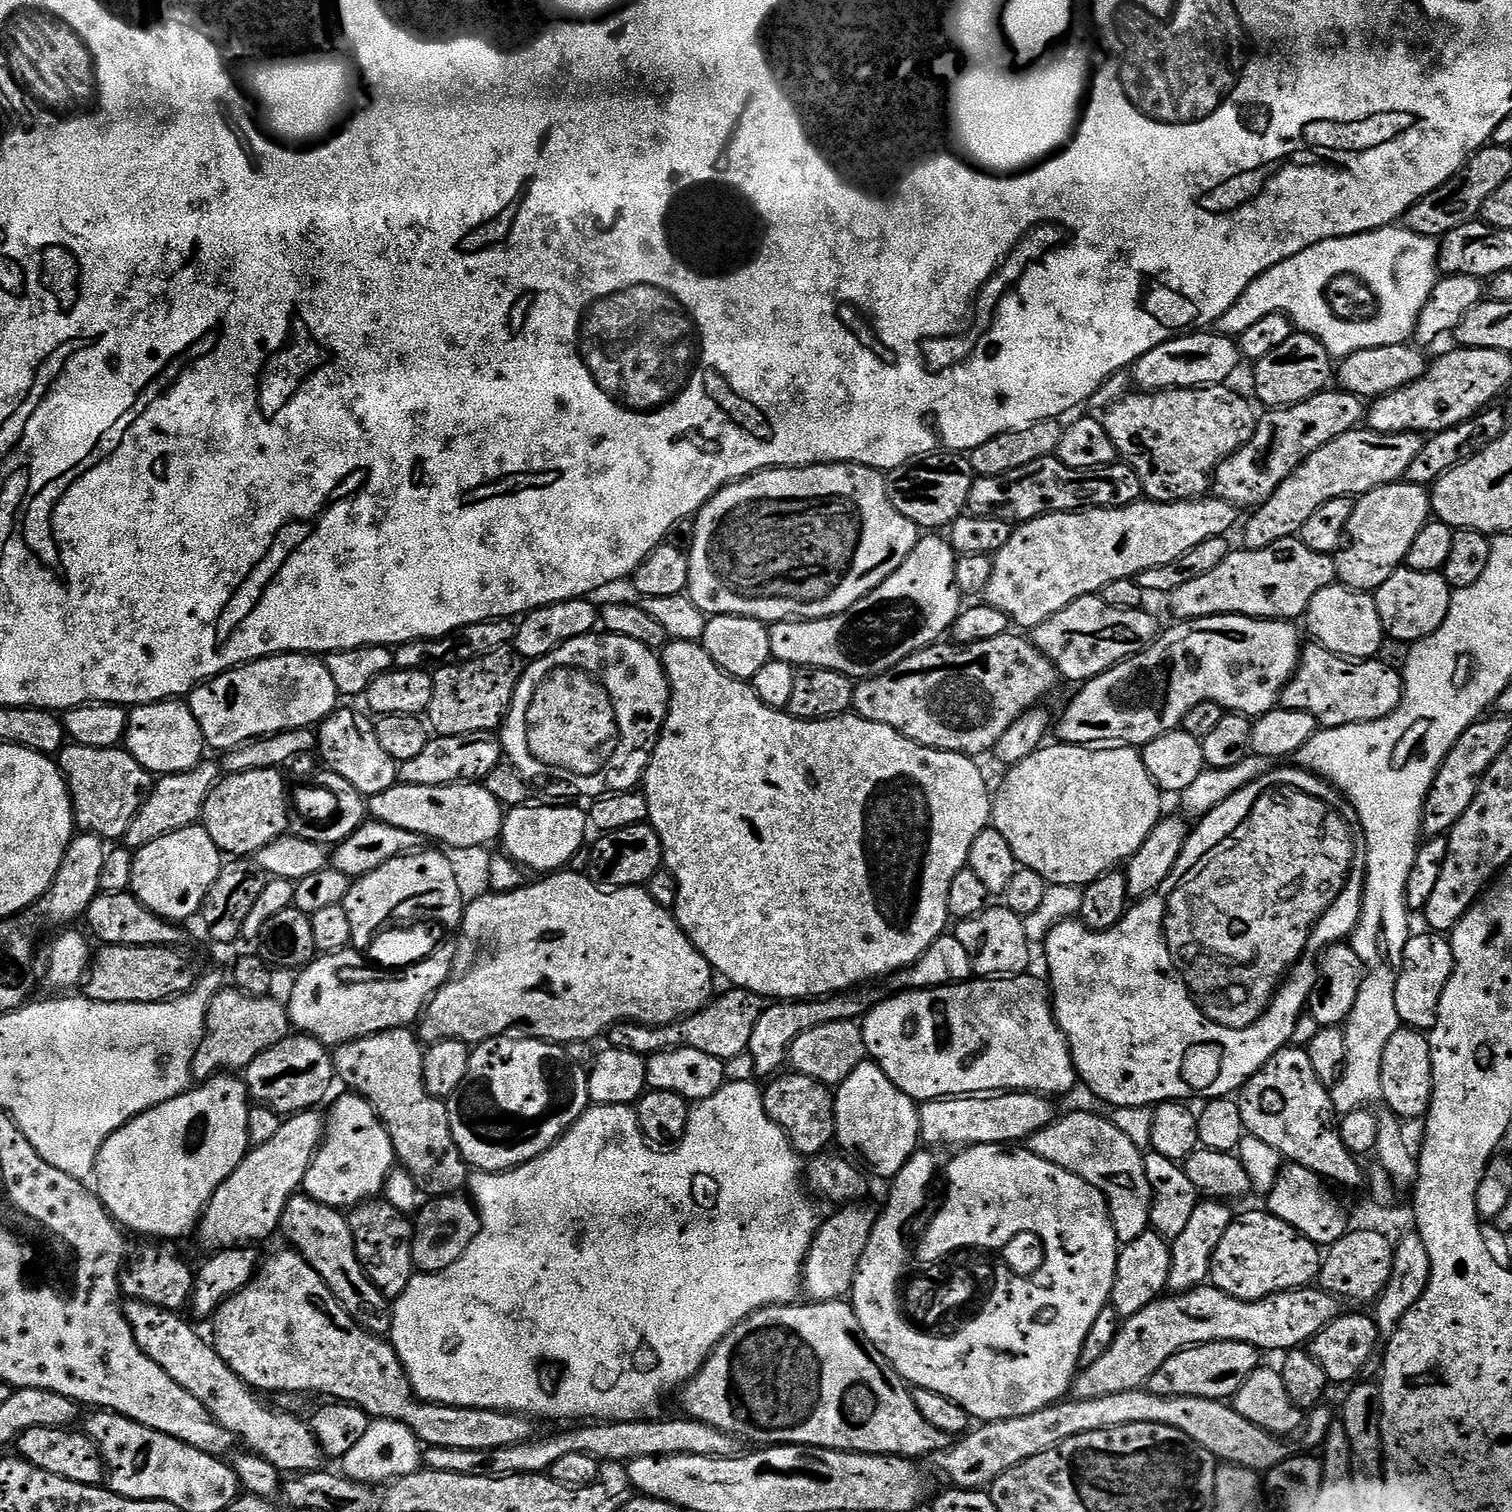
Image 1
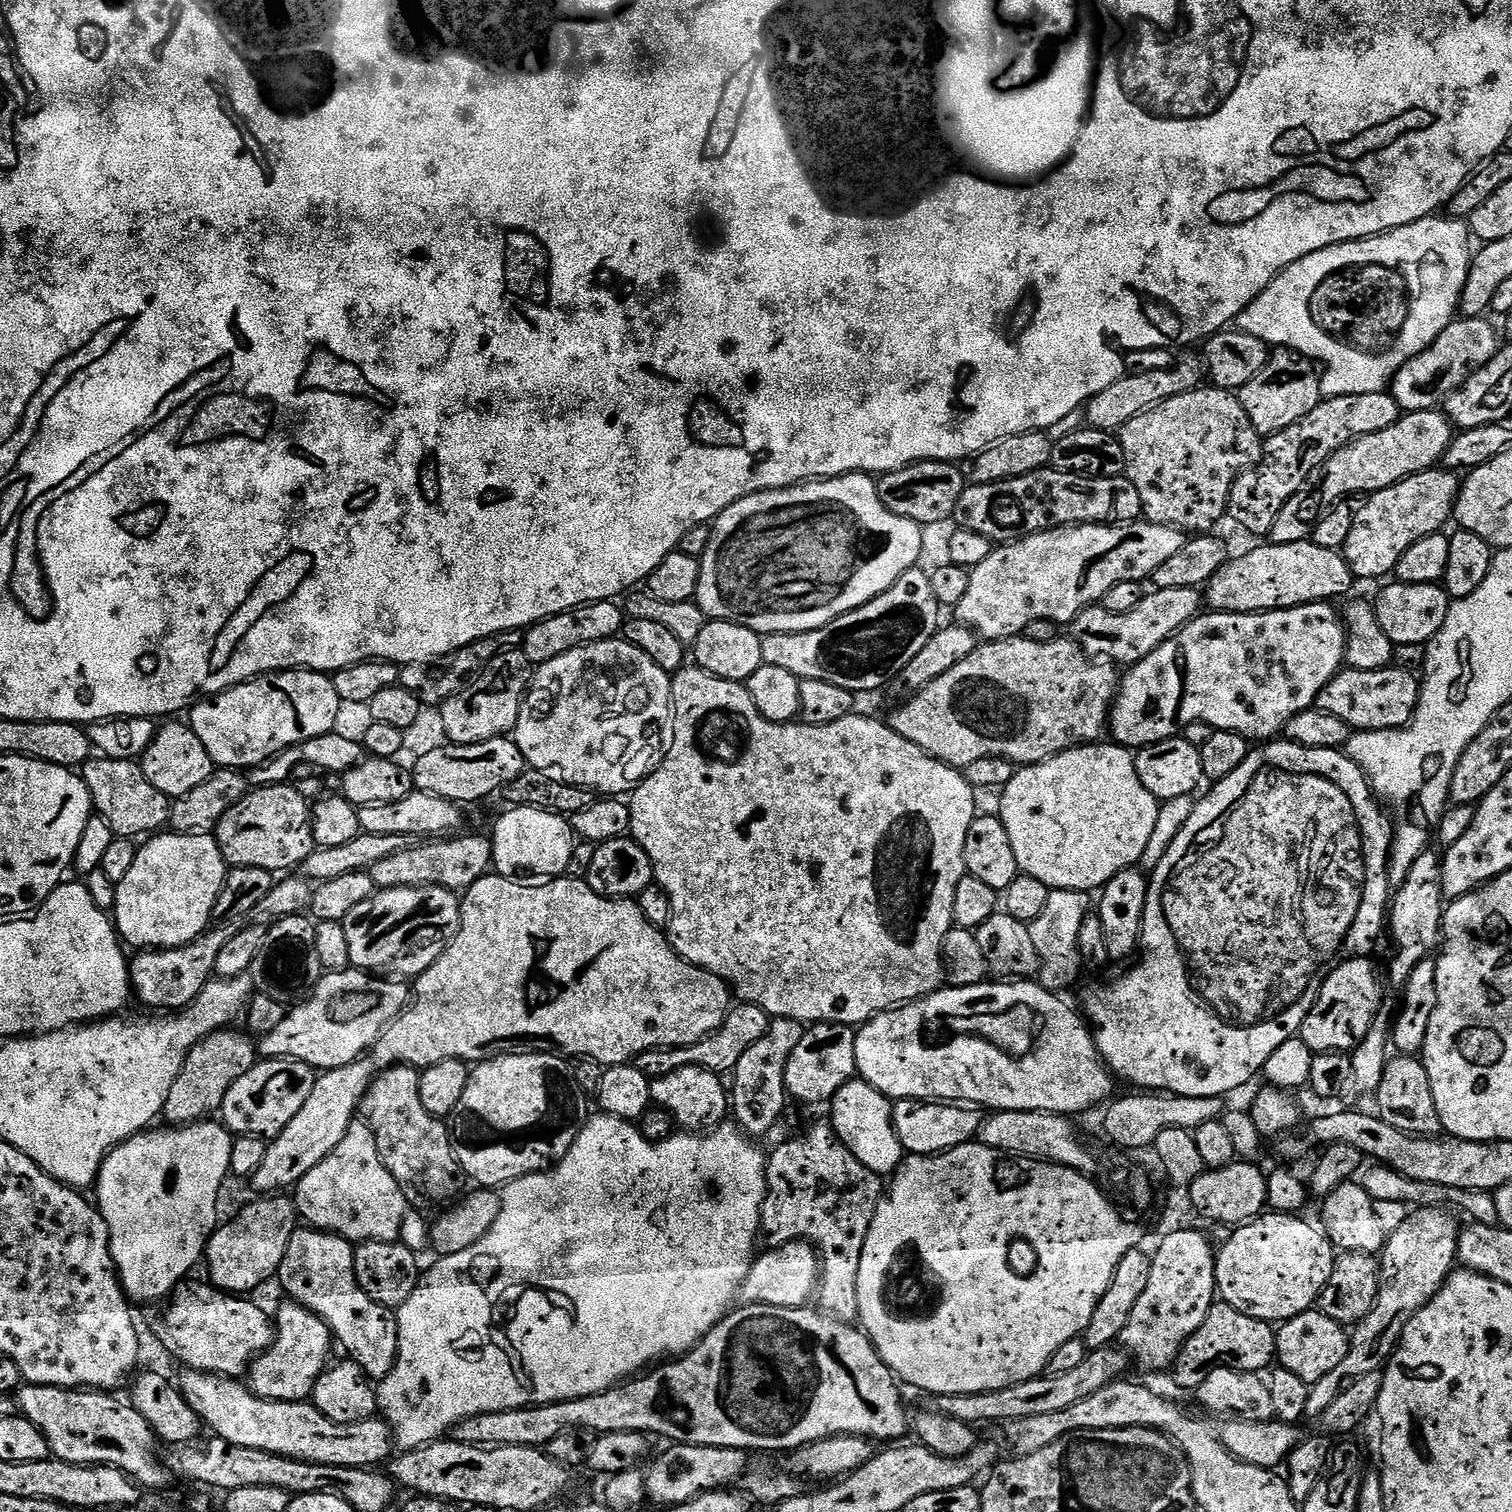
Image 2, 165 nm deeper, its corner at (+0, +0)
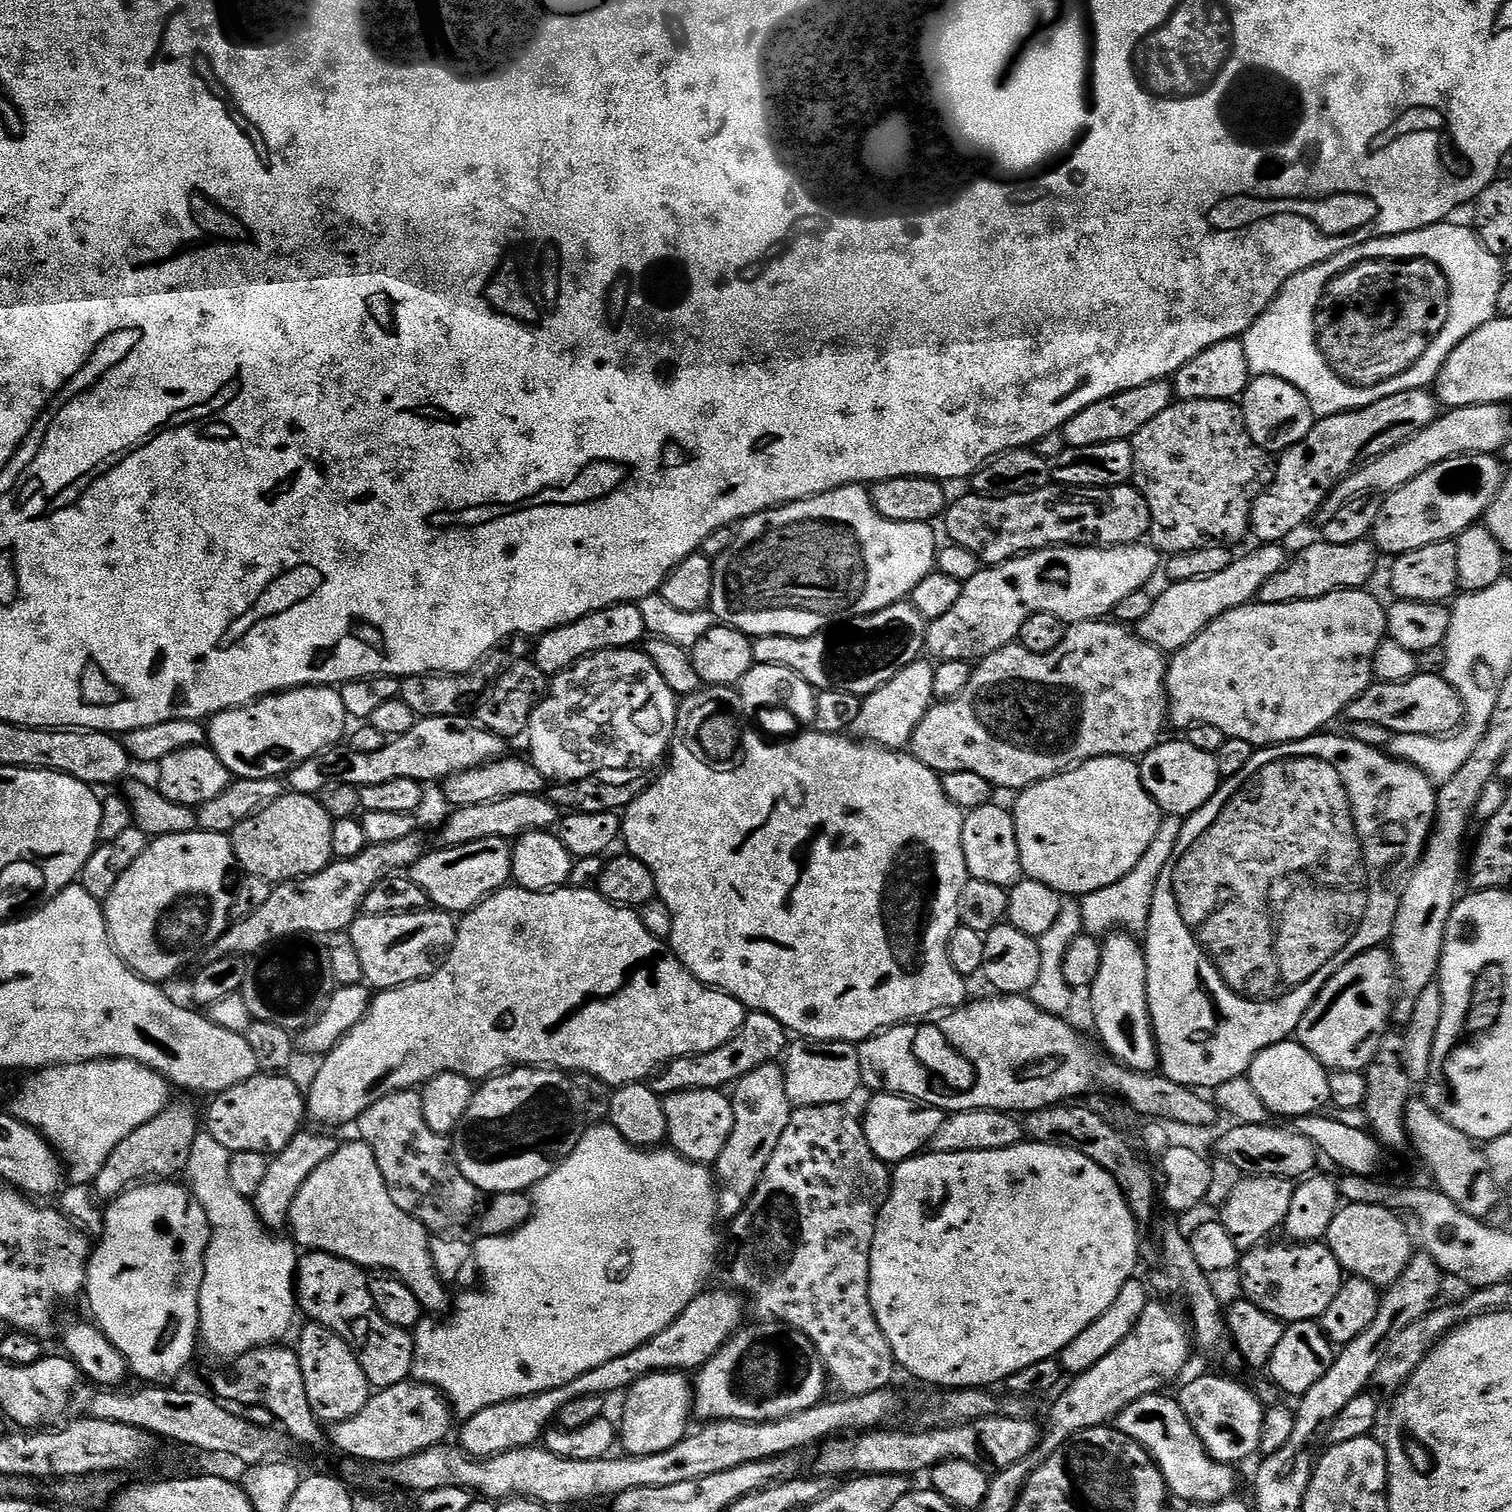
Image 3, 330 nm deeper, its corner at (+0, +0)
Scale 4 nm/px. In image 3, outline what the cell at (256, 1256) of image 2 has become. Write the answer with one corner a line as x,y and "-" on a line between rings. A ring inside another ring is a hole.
301,1130
290,1142
290,1146
286,1146
286,1150
276,1153
269,1159
264,1179
258,1185
258,1194
251,1197
251,1202
256,1207
256,1213
260,1215
260,1221
263,1222
265,1228
280,1230
276,1228
282,1227
283,1224
285,1227
289,1223
294,1198
298,1190
302,1190
306,1178
310,1178
310,1174
314,1174
314,1170
318,1170
318,1166
322,1166
326,1158
336,1153
338,1140
332,1137
335,1135
320,1132
-
323,1134
328,1136
323,1136

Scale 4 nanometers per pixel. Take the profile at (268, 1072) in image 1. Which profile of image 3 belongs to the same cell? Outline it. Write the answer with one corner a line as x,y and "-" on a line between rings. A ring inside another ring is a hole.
258,1074
211,1097
206,1131
228,1152
253,1152
269,1158
286,1150
306,1120
306,1096
288,1074

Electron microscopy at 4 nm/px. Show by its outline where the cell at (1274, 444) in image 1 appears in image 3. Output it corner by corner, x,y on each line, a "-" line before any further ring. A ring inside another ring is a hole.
1419,388
1390,394
1390,398
1382,398
1365,408
1317,419
1302,443
1279,453
1272,485
1252,503
1251,535
1256,535
1260,544
1287,541
1291,532
1298,531
1307,520
1315,517
1329,492
1357,466
1394,450
1394,446
1426,430
1441,411
1435,395
1428,388

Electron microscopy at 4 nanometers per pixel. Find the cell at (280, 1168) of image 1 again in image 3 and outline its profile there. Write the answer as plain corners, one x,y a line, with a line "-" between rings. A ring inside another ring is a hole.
505,886
493,896
487,896
471,912
465,912
459,917
452,949
434,975
427,976
425,980
415,980
413,984
404,984
400,988
377,991
371,997
368,1012
362,1022
351,1028
334,1045
332,1051
319,1061
320,1069
317,1070
312,1085
306,1088
306,1116
309,1121
321,1120
325,1129
336,1130
332,1128
339,1124
359,1121
360,1115
374,1106
378,1098
386,1098
386,1094
395,1092
419,1089
443,1072
462,1074
467,1080
483,1082
505,1070
521,1066
543,1066
549,1070
563,1070
568,1074
592,1076
609,1086
638,1084
647,1081
661,1064
668,1064
683,1056
697,1056
710,1050
718,1050
718,1046
730,1042
730,1038
738,1034
745,1015
744,1005
739,1004
734,997
696,980
671,947
665,941
654,938
654,934
650,934
650,930
642,926
639,915
633,909
620,908
610,903
591,887
565,886
553,888
550,892
531,892
525,888

